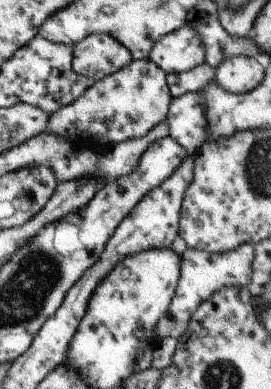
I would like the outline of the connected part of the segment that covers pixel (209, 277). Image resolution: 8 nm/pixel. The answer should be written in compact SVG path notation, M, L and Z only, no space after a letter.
M244 244L226 253L208 253L187 248L181 254L180 279L177 291L172 298L168 313L156 325L156 333L164 338L175 336L178 338L190 323L192 313L200 307L200 303L210 299L210 295L222 287L247 287L252 282L252 261L254 261L253 244Z

